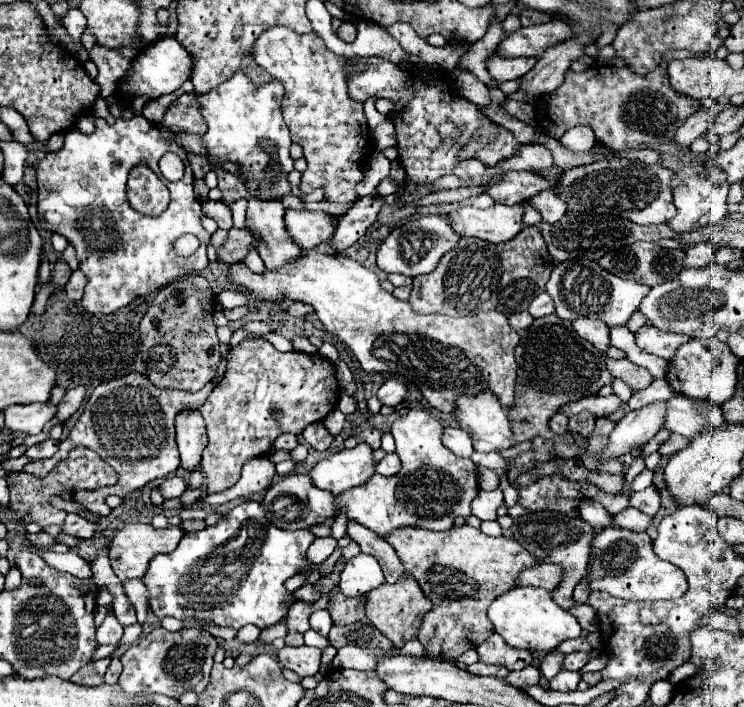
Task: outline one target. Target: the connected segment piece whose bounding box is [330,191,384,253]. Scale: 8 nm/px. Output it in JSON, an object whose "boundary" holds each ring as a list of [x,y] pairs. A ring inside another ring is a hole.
{"boundary":[[[372,191],[370,195],[362,197],[354,203],[354,207],[342,217],[332,241],[330,249],[336,253],[342,253],[344,249],[352,247],[360,237],[364,237],[368,225],[378,219],[378,211],[382,209],[384,199],[378,195],[378,191]]]}

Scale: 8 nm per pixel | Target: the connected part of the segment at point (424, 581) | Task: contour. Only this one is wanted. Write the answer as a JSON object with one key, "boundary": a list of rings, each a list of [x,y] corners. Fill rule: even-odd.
{"boundary":[[[454,525],[448,531],[400,527],[382,535],[382,539],[394,547],[406,573],[418,581],[420,589],[434,605],[422,621],[418,641],[424,645],[426,655],[446,661],[455,661],[494,633],[486,617],[488,605],[494,597],[514,587],[514,579],[522,569],[536,565],[536,559],[532,559],[514,539],[488,537],[470,525]]]}

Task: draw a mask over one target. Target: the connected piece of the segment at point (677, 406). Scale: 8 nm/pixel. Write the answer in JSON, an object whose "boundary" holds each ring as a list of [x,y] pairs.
{"boundary":[[[676,395],[674,399],[670,399],[668,401],[668,413],[666,413],[666,425],[664,427],[670,429],[672,433],[680,433],[680,435],[684,435],[688,439],[694,439],[704,429],[718,429],[724,423],[724,419],[720,415],[720,407],[714,405],[712,401],[706,401],[708,403],[708,411],[706,411],[706,415],[700,415],[700,411],[698,411],[700,403],[702,403],[702,399],[688,399],[684,395]]]}

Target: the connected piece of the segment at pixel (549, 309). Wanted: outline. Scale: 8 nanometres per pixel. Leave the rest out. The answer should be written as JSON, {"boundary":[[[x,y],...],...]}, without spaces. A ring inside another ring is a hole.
{"boundary":[[[548,293],[538,295],[538,297],[530,303],[528,313],[530,313],[532,317],[546,317],[546,315],[554,313],[554,303],[552,303],[552,297],[550,297]]]}

